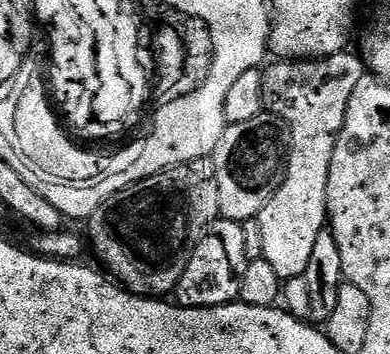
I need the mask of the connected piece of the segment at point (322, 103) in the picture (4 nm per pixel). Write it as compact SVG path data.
M346 50L321 60L281 60L261 73L264 111L283 117L289 128L289 165L281 185L256 219L263 237L261 259L271 262L283 282L304 276L315 242L327 228L325 211L331 154L335 154L335 142L351 93L359 86L359 78L367 75L364 60L351 53Z

